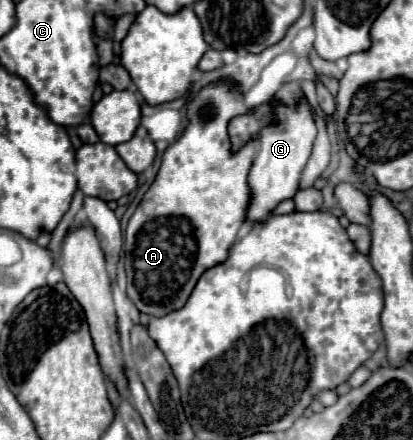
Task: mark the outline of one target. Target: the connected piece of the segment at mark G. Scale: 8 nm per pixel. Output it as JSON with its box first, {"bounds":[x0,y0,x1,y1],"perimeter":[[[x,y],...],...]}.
{"bounds":[245,99,317,223],"perimeter":[[[305,99],[297,107],[275,105],[275,113],[279,117],[279,123],[269,125],[261,131],[259,151],[253,157],[253,165],[251,165],[249,179],[247,179],[251,193],[249,193],[249,205],[247,205],[245,219],[251,223],[267,221],[273,209],[281,201],[295,197],[295,193],[299,191],[301,171],[311,155],[311,147],[317,137],[317,127],[311,115],[311,107]]]}

